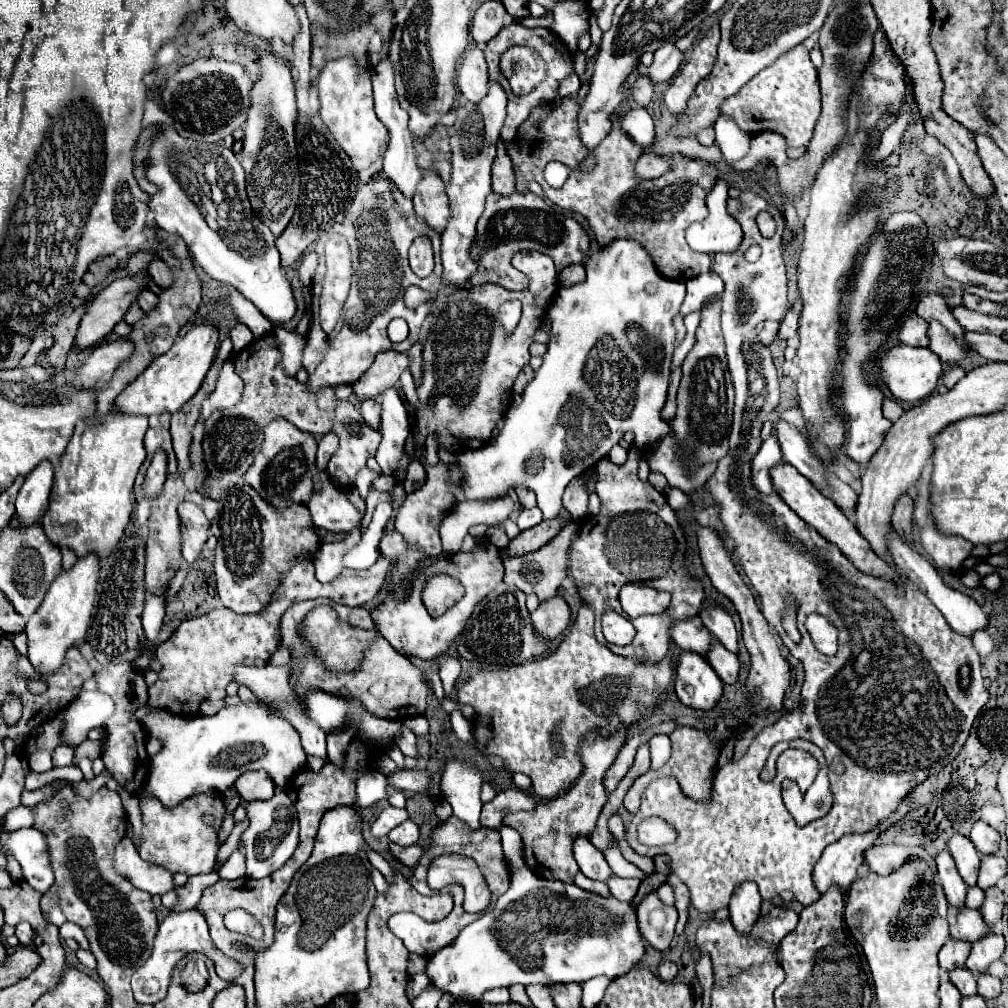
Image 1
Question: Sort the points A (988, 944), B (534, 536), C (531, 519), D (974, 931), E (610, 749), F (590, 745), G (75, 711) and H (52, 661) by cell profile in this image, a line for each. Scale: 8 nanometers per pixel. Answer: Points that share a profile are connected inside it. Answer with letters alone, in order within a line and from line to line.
A
B
C
D
E F
G
H

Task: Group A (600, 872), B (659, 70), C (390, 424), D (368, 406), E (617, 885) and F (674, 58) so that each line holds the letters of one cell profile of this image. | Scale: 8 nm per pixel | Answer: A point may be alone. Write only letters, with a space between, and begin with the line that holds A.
A
B F
C
D
E

